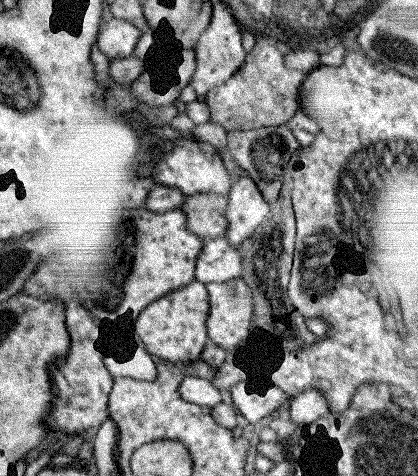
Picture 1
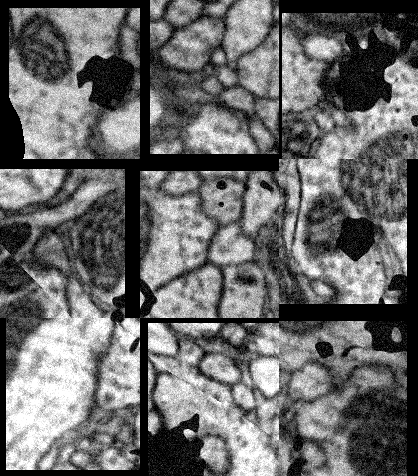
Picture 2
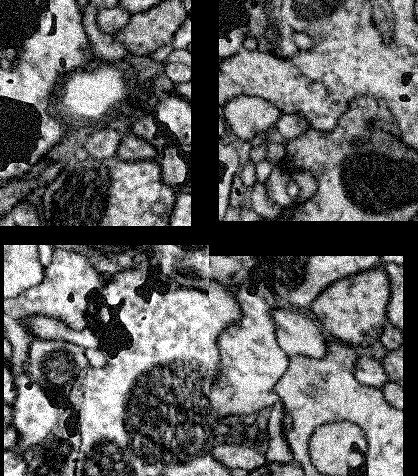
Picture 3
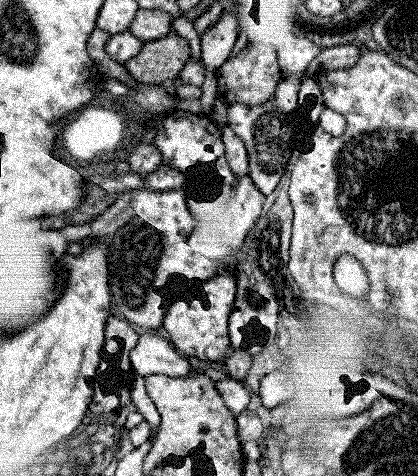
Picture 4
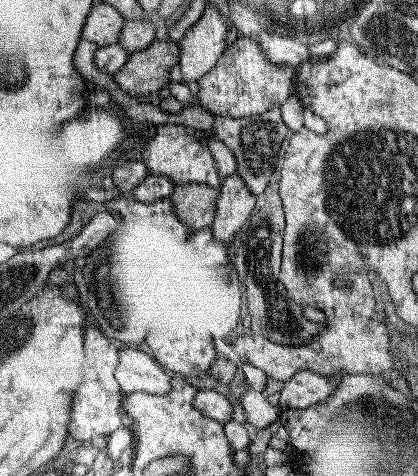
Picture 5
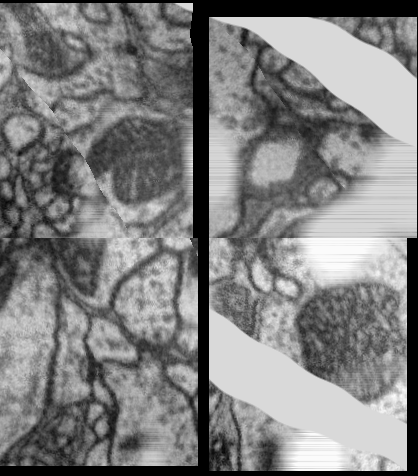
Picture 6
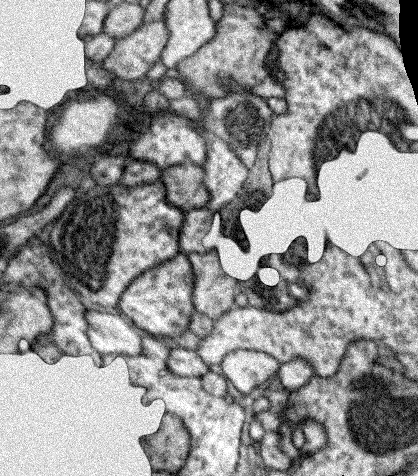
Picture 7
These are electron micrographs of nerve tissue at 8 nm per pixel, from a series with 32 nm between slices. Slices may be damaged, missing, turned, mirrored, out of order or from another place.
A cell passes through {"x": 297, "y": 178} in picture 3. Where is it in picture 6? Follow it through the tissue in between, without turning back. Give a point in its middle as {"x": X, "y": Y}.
{"x": 90, "y": 211}

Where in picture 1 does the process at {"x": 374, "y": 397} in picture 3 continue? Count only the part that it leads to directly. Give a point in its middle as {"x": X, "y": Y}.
{"x": 145, "y": 413}

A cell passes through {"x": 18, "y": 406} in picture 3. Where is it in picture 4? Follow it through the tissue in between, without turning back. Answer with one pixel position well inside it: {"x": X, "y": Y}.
{"x": 246, "y": 202}

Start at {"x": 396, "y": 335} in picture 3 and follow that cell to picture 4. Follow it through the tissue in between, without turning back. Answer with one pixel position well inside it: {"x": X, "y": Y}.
{"x": 239, "y": 363}

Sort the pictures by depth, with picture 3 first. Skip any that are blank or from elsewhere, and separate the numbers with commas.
3, 7, 1, 2, 5, 6, 4

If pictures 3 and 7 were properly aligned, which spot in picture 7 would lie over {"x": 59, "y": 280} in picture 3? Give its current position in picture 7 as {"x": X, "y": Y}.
{"x": 234, "y": 33}

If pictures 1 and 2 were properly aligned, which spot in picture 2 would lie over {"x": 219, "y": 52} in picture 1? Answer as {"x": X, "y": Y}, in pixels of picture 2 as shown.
{"x": 252, "y": 19}

